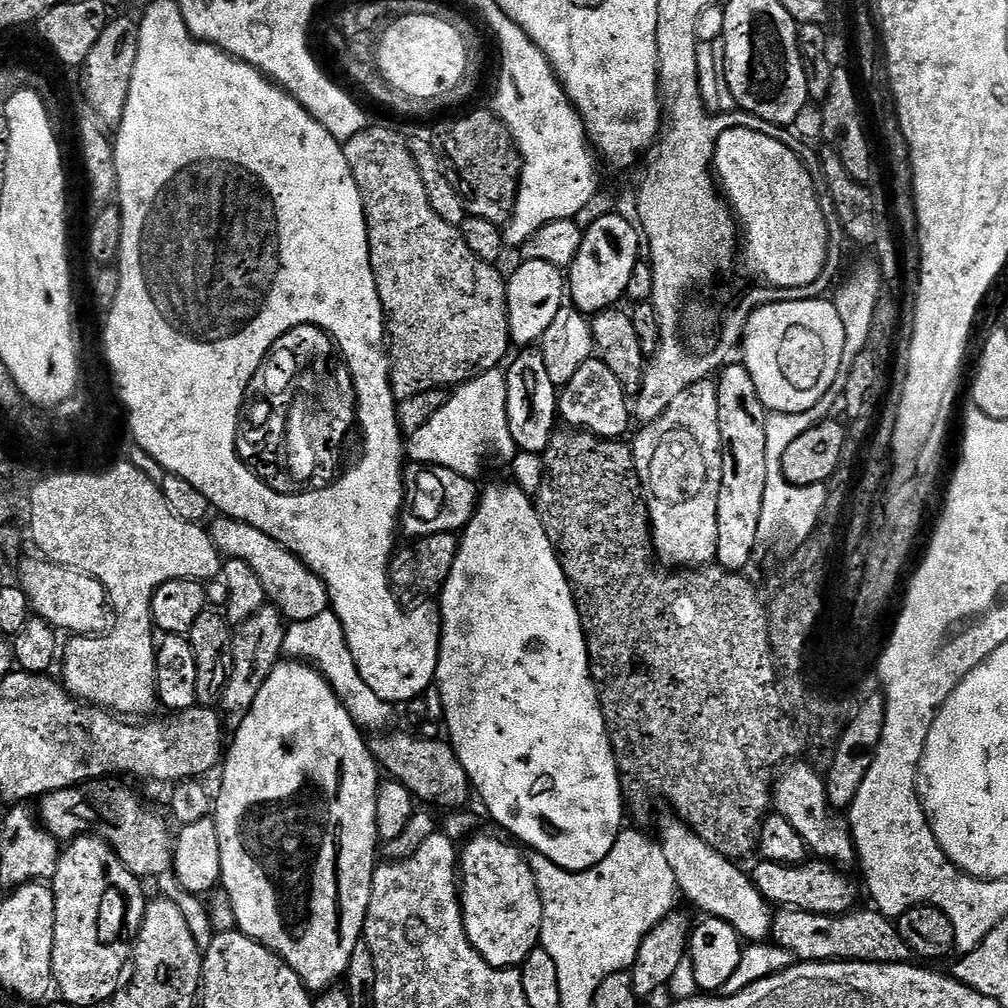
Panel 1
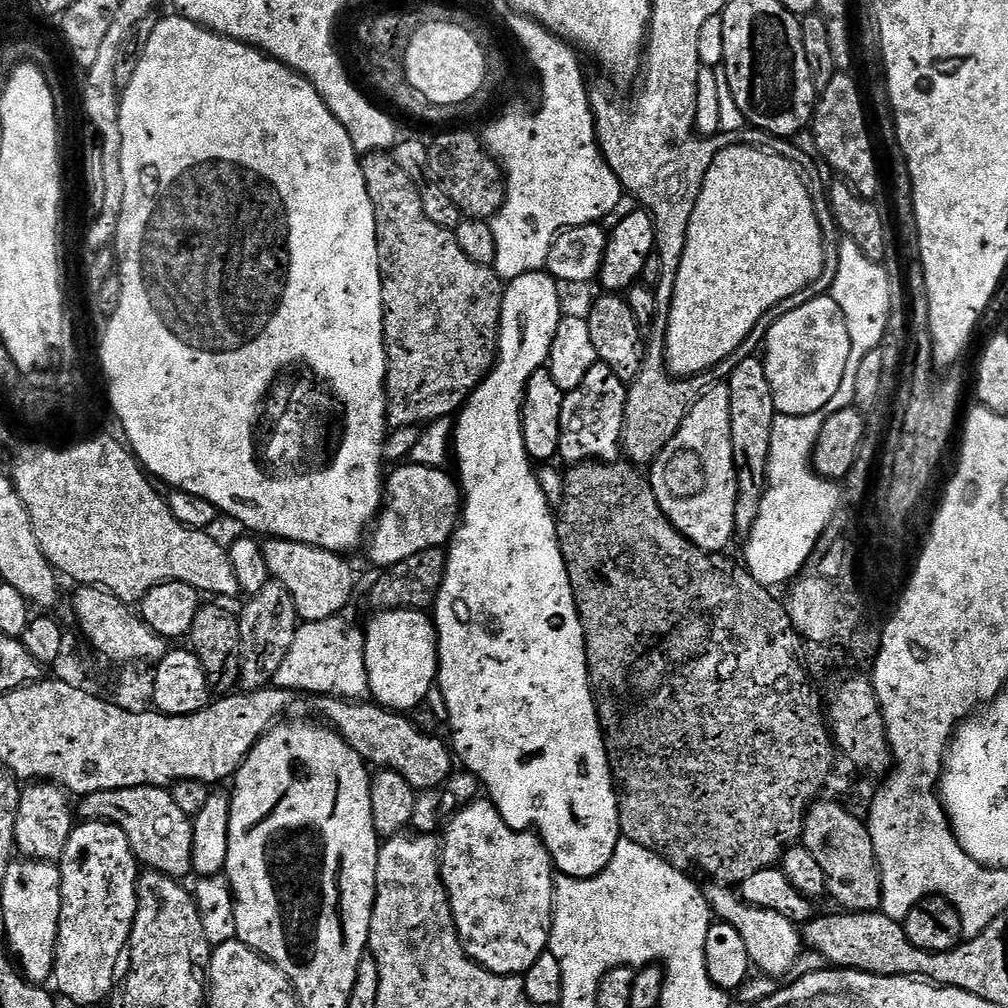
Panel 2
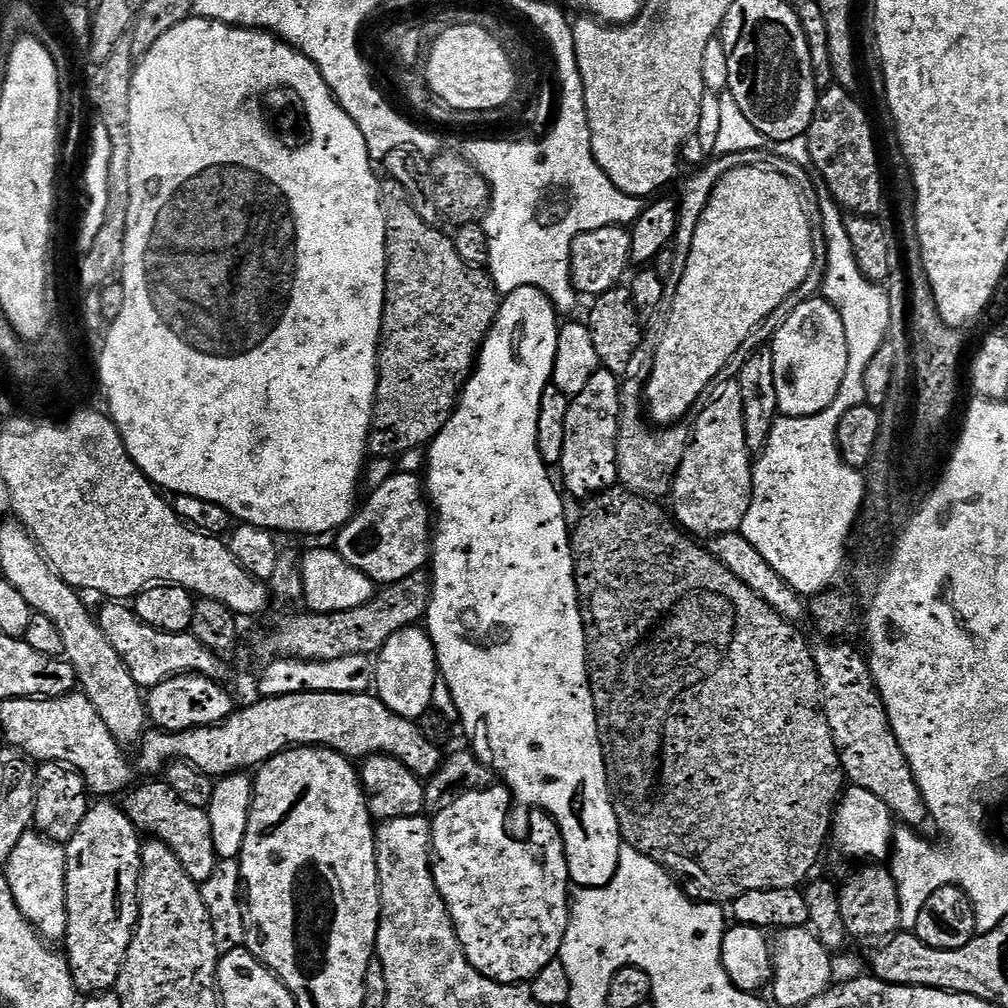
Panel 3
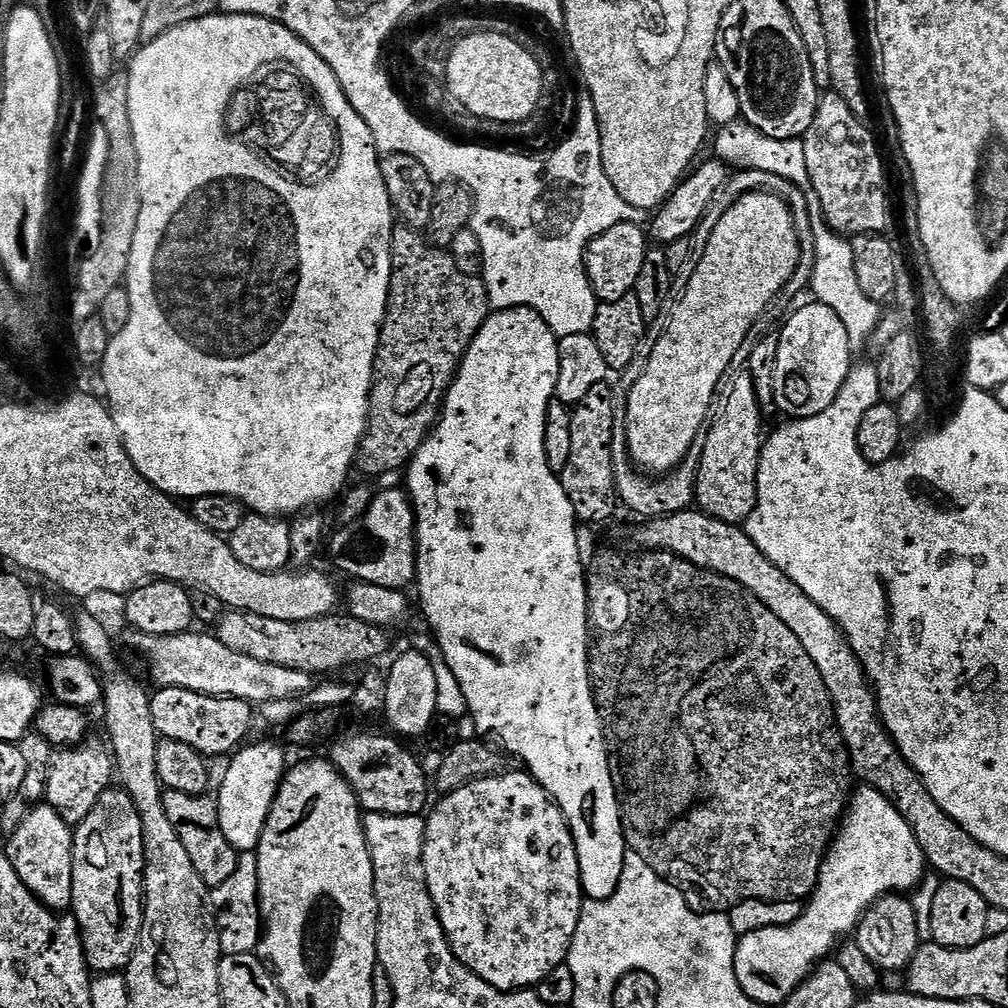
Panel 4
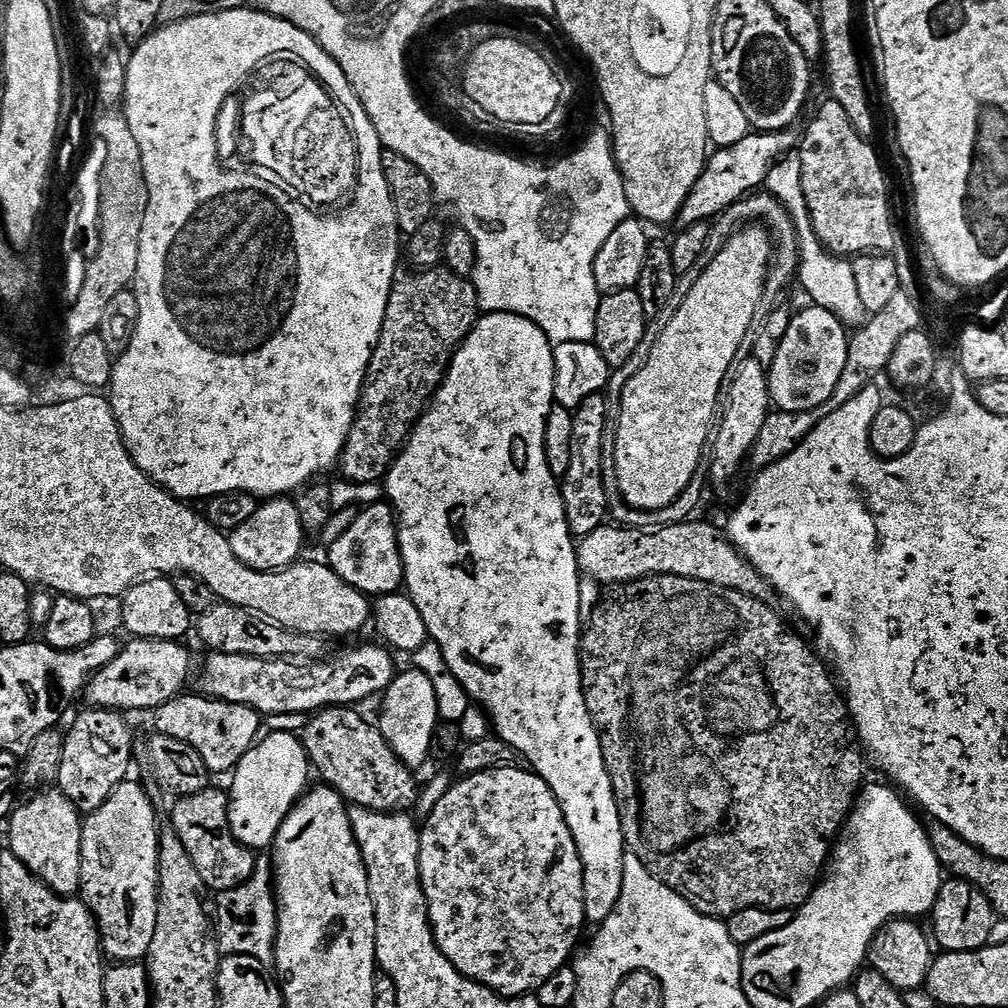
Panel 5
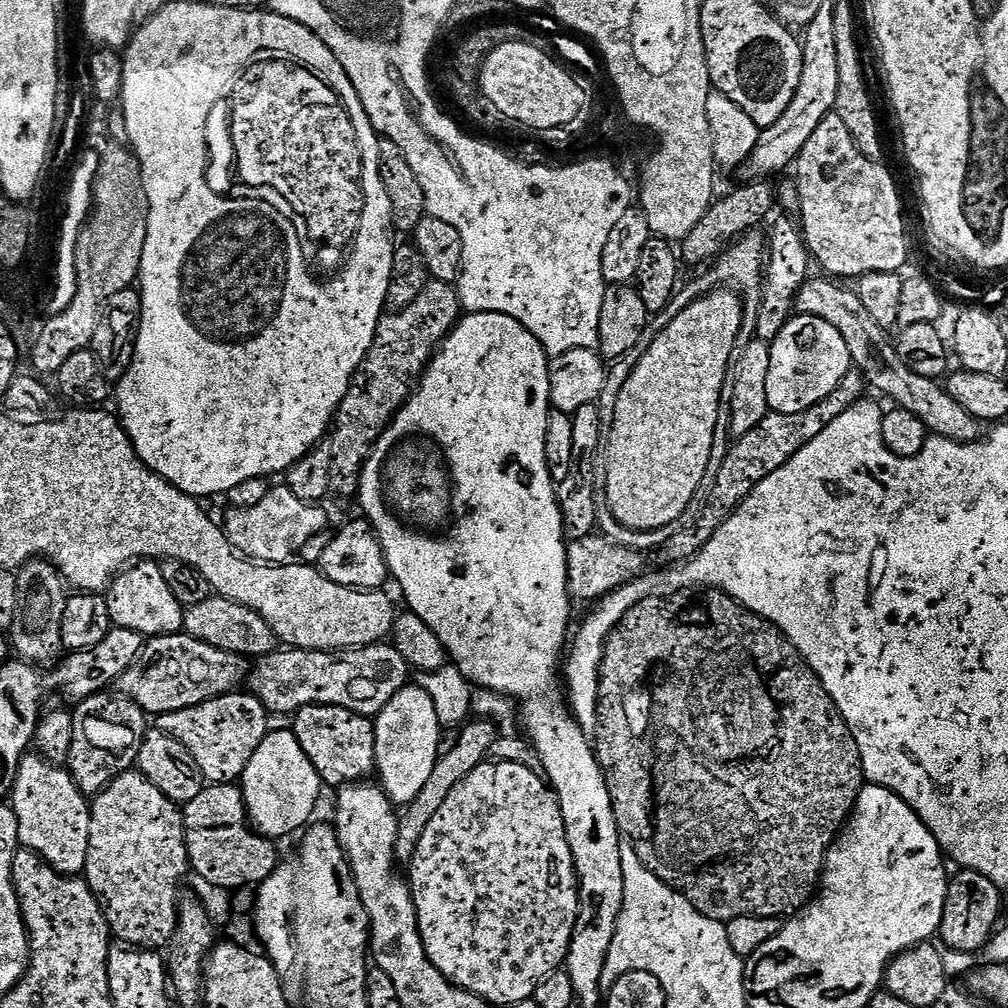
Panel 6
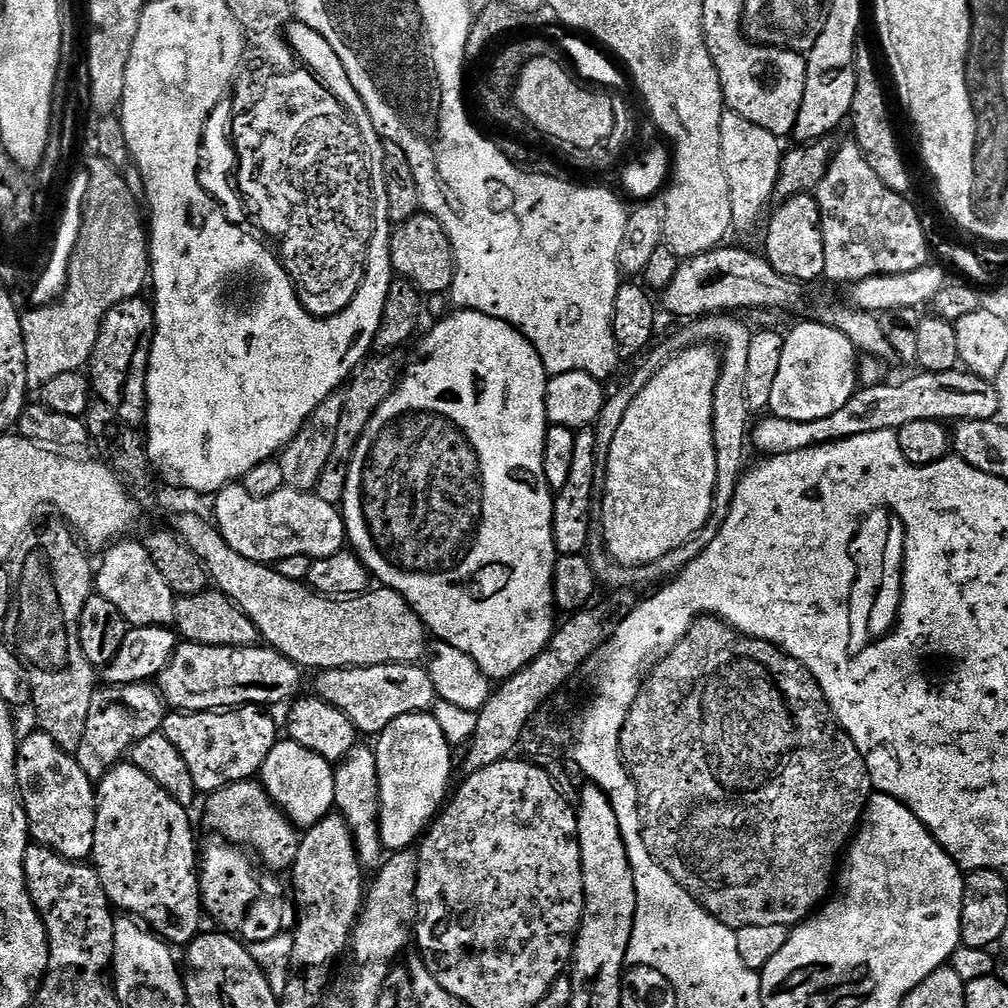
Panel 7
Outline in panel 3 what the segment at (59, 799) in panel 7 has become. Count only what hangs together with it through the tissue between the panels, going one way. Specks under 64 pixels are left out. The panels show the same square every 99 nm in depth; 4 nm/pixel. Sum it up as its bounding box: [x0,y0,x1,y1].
[3,830,66,942]

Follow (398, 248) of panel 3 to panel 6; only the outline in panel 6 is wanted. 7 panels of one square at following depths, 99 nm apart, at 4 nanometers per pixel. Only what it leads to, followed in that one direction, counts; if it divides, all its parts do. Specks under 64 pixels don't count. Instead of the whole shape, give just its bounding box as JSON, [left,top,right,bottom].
[330,279,461,497]

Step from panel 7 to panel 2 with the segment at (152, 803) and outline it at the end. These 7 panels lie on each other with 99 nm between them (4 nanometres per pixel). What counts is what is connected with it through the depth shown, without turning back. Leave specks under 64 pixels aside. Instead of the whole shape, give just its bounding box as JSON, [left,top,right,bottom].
[55,820,138,1004]

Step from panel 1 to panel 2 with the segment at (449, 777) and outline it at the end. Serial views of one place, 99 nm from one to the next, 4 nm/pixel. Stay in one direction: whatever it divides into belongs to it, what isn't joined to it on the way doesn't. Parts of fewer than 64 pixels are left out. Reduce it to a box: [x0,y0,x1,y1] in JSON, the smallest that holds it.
[311,696,454,790]

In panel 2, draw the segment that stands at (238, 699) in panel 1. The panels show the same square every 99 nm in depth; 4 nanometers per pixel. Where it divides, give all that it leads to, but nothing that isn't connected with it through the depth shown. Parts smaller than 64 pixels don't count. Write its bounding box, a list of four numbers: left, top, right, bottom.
[239,578,298,692]

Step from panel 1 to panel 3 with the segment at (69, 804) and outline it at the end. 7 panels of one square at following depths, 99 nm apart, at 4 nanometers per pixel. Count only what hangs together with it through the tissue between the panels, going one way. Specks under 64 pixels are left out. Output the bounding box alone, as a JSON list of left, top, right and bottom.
[122,782,218,884]

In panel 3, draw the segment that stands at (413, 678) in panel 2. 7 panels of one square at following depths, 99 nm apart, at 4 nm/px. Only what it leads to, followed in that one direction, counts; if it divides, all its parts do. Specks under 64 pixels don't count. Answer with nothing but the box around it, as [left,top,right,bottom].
[374,626,438,721]

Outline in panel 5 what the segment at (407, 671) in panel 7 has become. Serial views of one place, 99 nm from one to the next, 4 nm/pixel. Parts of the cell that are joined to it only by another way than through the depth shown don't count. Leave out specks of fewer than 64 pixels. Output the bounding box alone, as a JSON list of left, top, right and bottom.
[199,647,398,717]

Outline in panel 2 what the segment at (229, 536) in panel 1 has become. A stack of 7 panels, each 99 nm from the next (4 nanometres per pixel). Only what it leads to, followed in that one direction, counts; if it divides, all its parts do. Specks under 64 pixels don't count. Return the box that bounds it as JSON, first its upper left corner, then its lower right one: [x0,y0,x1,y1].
[262,538,356,622]

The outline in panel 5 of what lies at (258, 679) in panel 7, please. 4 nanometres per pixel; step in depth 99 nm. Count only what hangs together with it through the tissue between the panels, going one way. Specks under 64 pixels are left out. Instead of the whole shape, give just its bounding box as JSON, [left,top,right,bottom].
[82,638,192,714]

